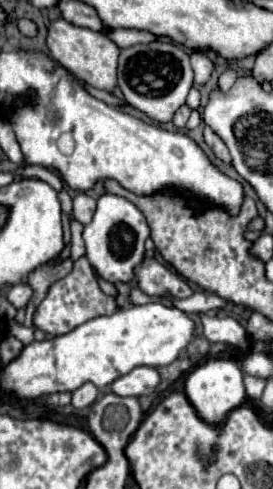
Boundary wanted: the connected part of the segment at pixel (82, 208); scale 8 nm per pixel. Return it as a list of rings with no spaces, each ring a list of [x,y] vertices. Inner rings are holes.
[[[84,192],[74,196],[74,208],[72,208],[72,218],[74,220],[78,220],[80,224],[86,224],[86,222],[92,220],[94,210],[96,210],[96,200],[94,198],[90,198]]]

